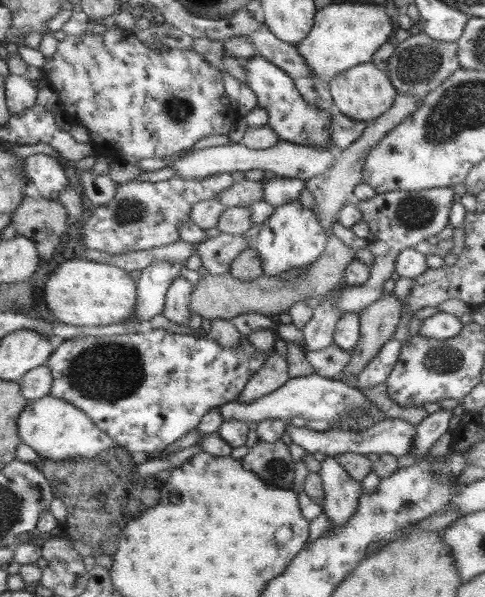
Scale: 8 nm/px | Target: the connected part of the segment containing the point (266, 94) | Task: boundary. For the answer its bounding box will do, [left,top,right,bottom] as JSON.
[244,54,332,148]

